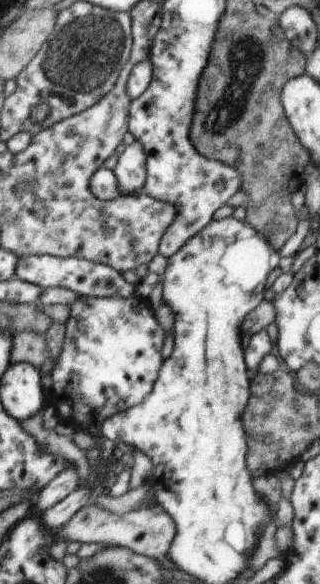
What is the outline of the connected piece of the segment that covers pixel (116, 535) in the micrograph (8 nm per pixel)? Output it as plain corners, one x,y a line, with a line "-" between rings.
92,502
84,506
82,510
78,510
64,526
61,526
55,533
55,541
110,544
114,547
127,548
158,561
165,560
174,535
174,521
158,503
150,508
140,508
140,510
132,510
124,515
117,515
109,514
100,504

